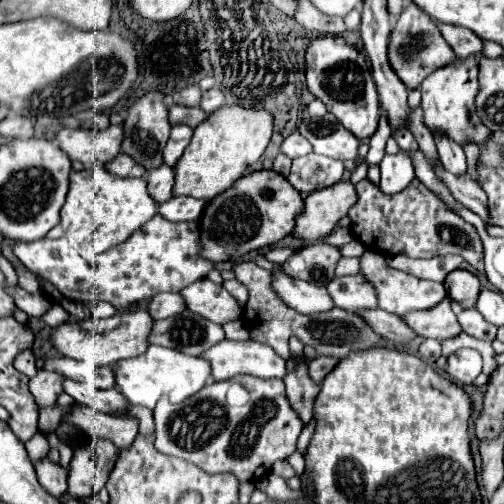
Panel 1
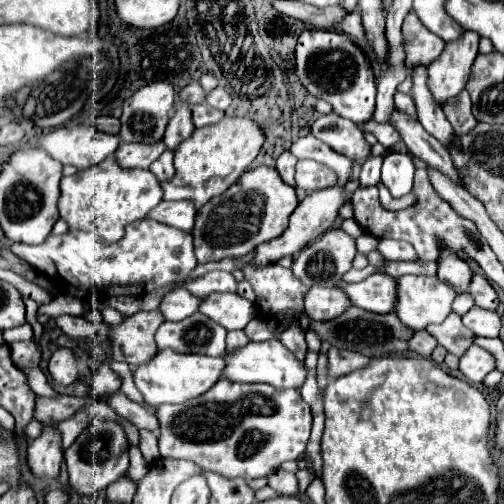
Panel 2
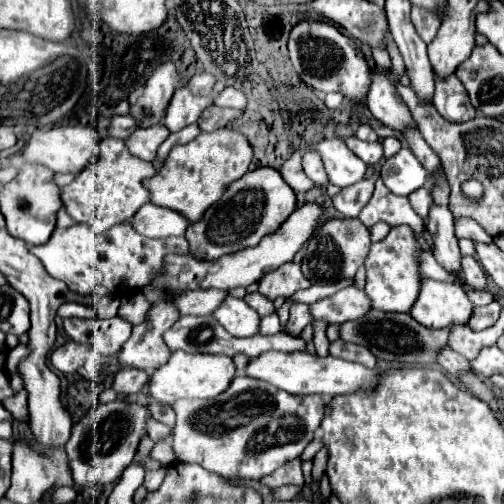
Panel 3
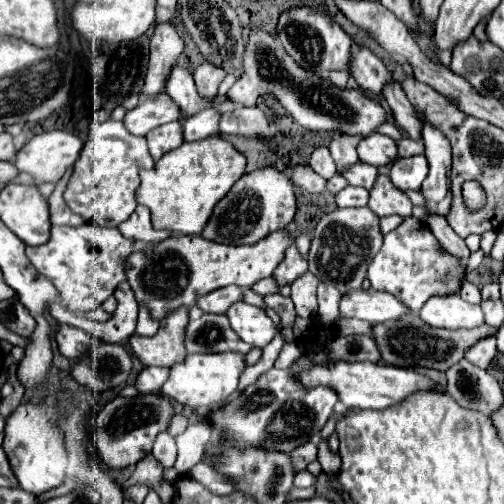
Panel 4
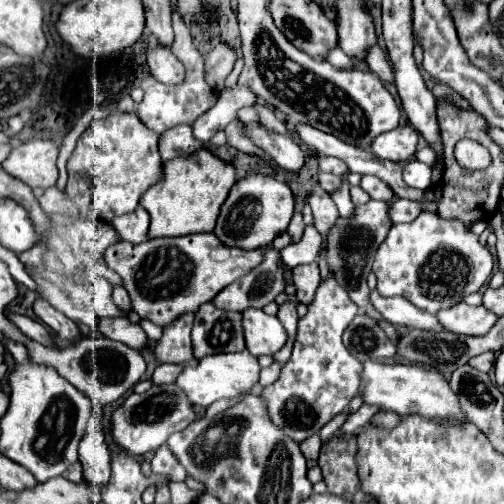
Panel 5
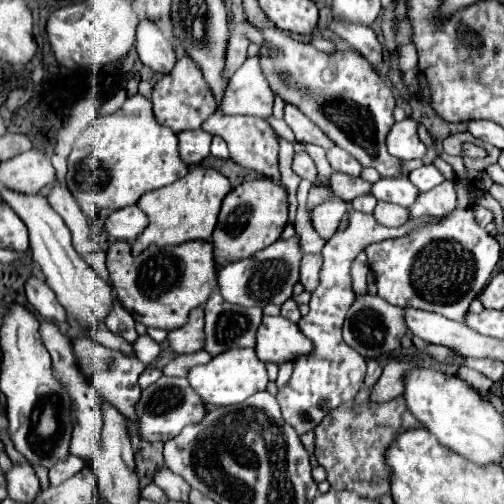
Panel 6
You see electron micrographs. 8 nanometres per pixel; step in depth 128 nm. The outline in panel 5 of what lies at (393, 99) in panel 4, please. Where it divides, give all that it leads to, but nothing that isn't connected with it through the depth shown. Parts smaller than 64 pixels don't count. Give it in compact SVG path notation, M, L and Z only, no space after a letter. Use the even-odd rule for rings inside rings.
M380 46L370 48L366 62L368 62L368 68L370 68L376 76L380 76L380 80L384 80L386 84L394 84L394 80L392 80L392 64L388 62L388 58L386 58L386 54L382 52Z

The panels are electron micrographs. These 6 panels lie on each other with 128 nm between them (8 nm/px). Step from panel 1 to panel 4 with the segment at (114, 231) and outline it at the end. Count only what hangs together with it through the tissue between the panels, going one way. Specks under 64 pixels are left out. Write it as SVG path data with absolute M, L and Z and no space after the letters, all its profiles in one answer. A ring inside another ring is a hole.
M106 120L92 128L78 162L74 164L74 174L70 176L68 188L64 192L66 204L72 212L90 220L98 226L118 226L136 208L134 192L140 184L140 170L154 168L154 160L148 154L144 136L132 136L122 122Z

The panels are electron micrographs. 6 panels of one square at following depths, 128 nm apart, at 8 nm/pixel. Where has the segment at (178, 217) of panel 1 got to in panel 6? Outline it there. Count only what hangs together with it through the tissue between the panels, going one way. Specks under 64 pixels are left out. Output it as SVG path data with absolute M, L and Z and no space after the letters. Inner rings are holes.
M126 206L122 210L112 212L106 222L102 224L102 230L114 236L116 240L136 240L140 232L144 232L144 224L148 224L148 218L144 212L140 212L138 206Z

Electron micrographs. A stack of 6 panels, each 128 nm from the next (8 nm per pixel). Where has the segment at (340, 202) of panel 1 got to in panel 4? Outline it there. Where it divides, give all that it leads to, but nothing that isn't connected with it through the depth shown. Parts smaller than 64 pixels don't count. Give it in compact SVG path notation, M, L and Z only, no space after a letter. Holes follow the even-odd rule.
M276 230L252 246L226 246L208 242L200 236L172 236L154 246L150 258L142 254L132 254L128 258L128 282L140 304L150 308L150 314L160 320L172 308L192 308L196 294L208 294L212 290L236 284L240 288L250 288L258 280L272 276L274 268L284 260L284 252L292 244L292 232Z

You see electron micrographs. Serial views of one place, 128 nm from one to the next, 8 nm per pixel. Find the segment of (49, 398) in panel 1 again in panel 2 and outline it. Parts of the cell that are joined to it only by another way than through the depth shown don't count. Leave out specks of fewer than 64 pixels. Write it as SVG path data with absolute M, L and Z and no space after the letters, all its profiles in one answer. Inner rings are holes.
M58 348L48 364L48 372L54 378L56 384L60 386L70 386L78 380L78 368L76 368L76 358L68 348Z

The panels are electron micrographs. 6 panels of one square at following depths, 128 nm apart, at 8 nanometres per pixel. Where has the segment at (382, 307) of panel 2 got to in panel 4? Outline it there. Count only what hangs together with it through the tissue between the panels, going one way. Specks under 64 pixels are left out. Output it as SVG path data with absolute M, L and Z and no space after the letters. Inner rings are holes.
M406 218L398 228L384 236L380 252L368 266L367 278L372 288L396 296L406 308L418 312L428 298L436 294L458 292L460 280L464 276L462 262L448 252L440 252L440 244L432 236L430 228L416 218Z

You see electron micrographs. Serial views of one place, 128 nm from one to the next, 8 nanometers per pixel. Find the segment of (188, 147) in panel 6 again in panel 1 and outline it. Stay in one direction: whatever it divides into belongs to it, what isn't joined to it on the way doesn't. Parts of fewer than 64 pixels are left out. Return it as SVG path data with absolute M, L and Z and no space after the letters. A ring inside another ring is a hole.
M118 154L112 162L108 162L104 166L110 174L120 176L120 178L128 178L128 176L144 176L144 168L138 166L128 154Z

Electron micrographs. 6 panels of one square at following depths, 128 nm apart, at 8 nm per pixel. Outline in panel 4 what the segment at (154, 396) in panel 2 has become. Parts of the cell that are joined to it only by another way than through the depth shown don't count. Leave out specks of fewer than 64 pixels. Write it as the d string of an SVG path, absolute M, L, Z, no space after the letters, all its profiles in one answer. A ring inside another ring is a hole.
M222 352L222 354L188 354L184 362L174 364L170 368L170 376L164 382L164 388L160 388L162 396L168 396L170 400L192 406L192 408L208 408L218 404L220 400L226 400L238 386L240 372L246 368L244 356L236 352Z

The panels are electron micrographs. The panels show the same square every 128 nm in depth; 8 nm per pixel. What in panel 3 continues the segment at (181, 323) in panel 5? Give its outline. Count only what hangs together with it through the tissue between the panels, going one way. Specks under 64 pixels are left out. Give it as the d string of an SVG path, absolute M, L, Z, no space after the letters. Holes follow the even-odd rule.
M156 302L146 314L146 320L132 328L132 336L120 350L120 364L152 372L168 360L170 350L162 340L162 332L178 320L178 310L172 302Z

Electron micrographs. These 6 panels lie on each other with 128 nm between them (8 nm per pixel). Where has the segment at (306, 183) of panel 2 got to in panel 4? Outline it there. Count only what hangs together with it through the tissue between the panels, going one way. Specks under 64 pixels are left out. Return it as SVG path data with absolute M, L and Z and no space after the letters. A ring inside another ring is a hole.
M320 146L320 148L316 148L312 152L312 156L310 156L310 168L316 174L320 174L322 178L326 178L326 180L336 174L336 164L334 164L334 160L330 156L330 150L326 146Z

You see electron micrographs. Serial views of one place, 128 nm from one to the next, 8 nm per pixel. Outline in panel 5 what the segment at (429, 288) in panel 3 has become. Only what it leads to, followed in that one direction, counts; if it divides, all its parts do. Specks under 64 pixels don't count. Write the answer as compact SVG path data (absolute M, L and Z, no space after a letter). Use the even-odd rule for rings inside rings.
M460 302L448 310L440 310L436 318L446 330L466 336L480 336L498 320L498 316L484 306L468 306L466 302Z

